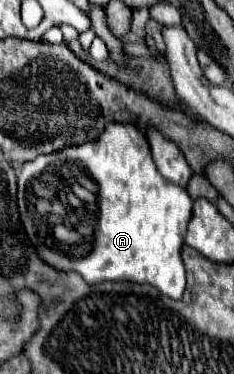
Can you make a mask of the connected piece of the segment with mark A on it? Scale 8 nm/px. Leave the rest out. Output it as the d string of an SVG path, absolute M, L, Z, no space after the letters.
M110 123L96 141L78 147L66 147L58 153L40 155L34 161L24 163L18 173L16 203L20 221L26 221L24 231L28 241L34 247L46 247L46 263L50 267L60 271L78 271L90 285L104 281L148 283L170 299L182 299L186 288L186 271L180 259L180 245L184 243L192 199L182 187L166 181L158 173L150 155L150 147L134 125Z

